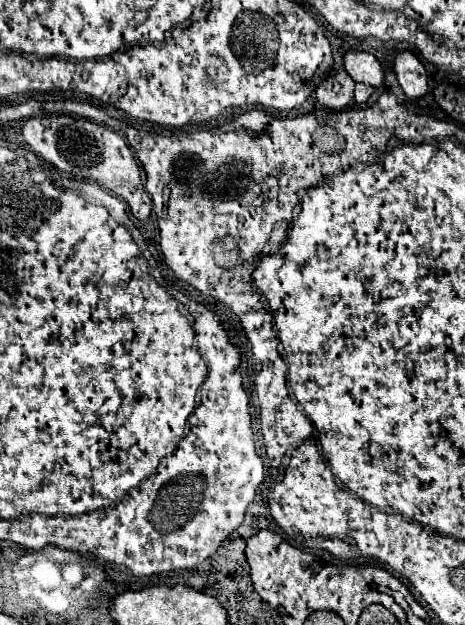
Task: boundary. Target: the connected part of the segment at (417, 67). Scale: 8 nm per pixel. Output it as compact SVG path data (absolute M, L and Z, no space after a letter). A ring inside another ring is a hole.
M400 53L394 61L394 71L408 99L420 99L428 93L428 75L424 63L414 53Z

